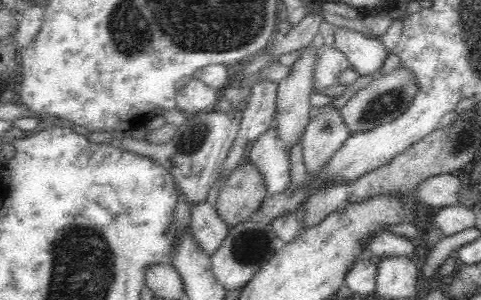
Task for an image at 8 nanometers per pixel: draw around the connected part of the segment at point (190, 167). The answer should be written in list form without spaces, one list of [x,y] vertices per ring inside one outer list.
[[[246,102],[235,106],[233,114],[223,114],[217,107],[196,114],[186,114],[185,121],[177,128],[175,135],[168,144],[151,144],[149,140],[134,140],[123,135],[121,140],[114,140],[114,147],[136,155],[146,156],[174,176],[174,181],[182,189],[186,200],[192,208],[197,202],[207,200],[206,197],[221,174],[221,164],[225,162],[228,151],[233,146],[239,131],[240,118]]]

